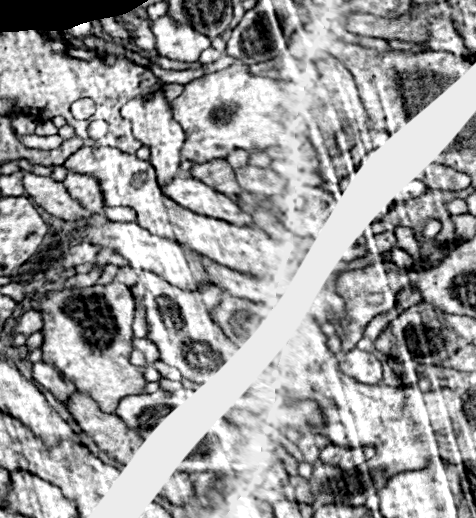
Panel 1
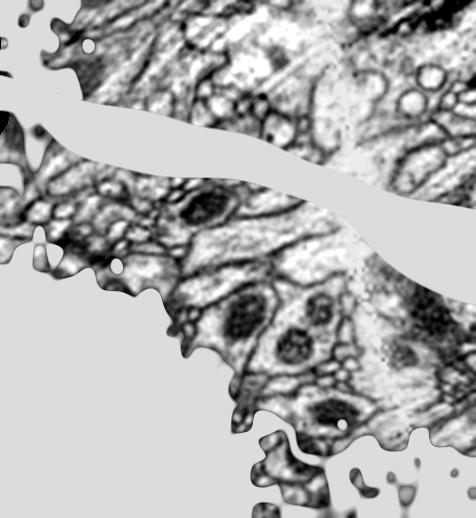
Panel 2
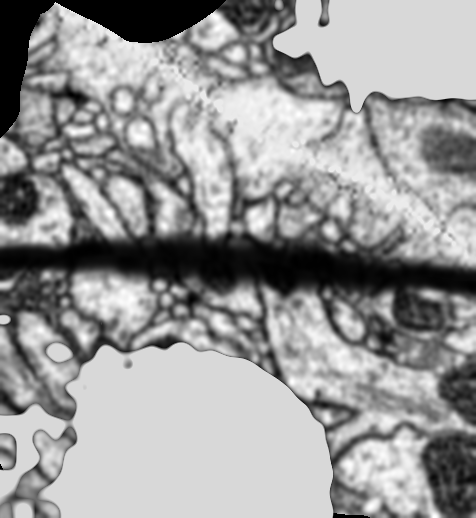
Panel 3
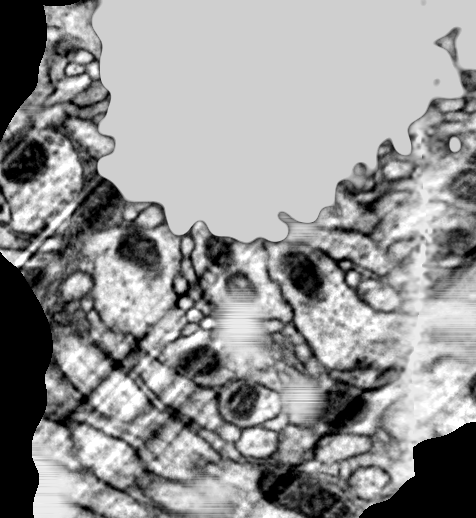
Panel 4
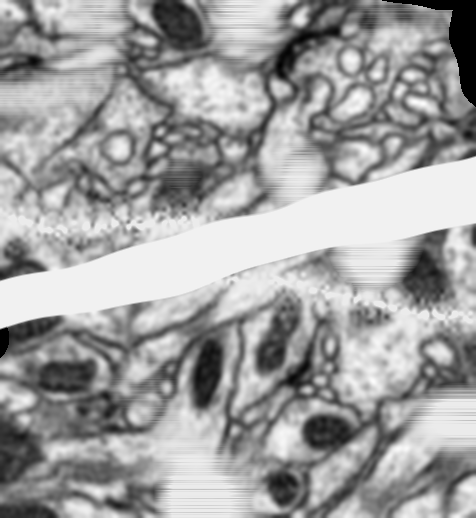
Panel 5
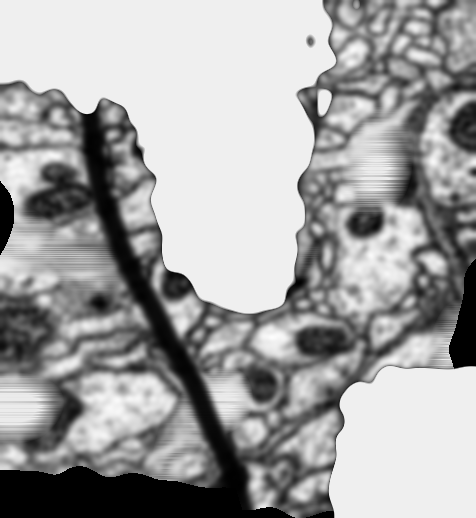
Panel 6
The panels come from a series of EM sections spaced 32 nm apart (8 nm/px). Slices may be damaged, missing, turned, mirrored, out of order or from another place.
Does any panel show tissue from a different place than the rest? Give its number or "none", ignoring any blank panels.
none

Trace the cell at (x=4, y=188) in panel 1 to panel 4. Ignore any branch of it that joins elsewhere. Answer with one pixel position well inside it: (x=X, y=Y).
(x=57, y=115)

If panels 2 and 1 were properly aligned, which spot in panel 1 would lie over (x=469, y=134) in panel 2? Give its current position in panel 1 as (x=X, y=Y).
(x=45, y=164)

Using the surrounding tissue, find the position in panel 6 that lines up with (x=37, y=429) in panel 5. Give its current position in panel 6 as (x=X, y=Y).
(x=59, y=309)

